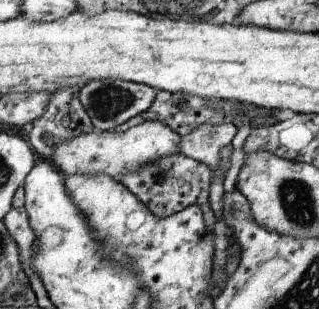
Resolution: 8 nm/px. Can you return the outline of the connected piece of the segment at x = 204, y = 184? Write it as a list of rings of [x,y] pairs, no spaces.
[[[184,153],[176,156],[168,156],[164,160],[157,160],[155,163],[146,164],[138,168],[132,174],[128,173],[121,178],[121,181],[127,185],[136,196],[139,196],[148,208],[160,218],[168,218],[170,215],[182,211],[185,207],[198,205],[203,209],[205,221],[208,228],[213,229],[217,222],[216,213],[210,202],[212,180],[214,172],[208,164],[200,162]]]

